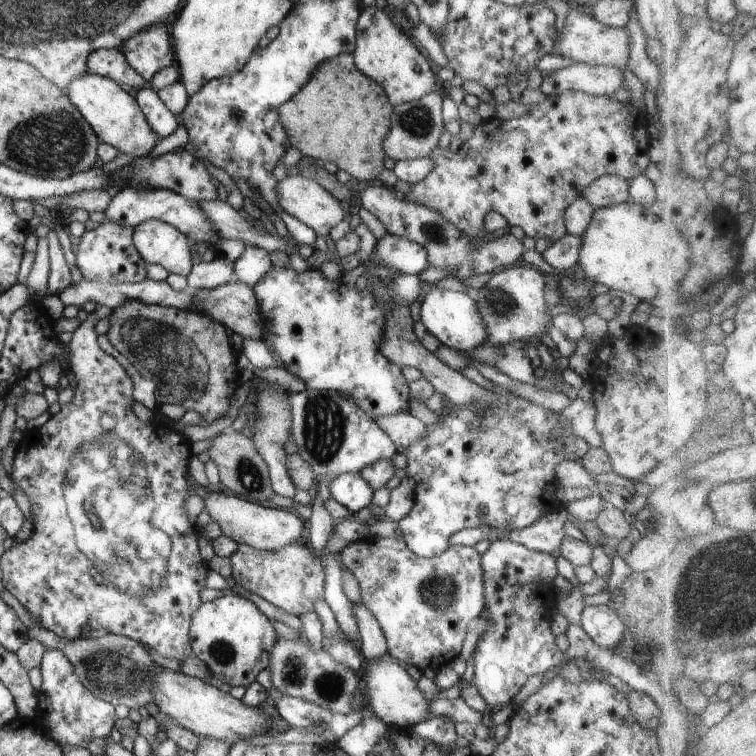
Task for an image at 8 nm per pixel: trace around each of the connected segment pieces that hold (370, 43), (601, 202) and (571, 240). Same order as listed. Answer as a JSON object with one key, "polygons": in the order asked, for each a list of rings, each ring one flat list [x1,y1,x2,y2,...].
{"polygons":[[[366,5,361,10,356,21,355,51,351,55,356,68,369,79,375,80,394,106,440,89,430,60,410,40,410,33,401,28,382,5]],[[606,175,589,184,580,195,597,209,601,209,630,202,628,187,629,182,621,176]],[[567,232,541,253,542,258,559,271,570,270,579,262,579,252,583,241,581,236]]]}

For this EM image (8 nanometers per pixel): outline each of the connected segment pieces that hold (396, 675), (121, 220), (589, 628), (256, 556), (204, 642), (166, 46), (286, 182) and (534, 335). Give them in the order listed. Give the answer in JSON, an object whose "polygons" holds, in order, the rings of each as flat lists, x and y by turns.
{"polygons":[[[386,654,382,659,366,660,361,680,365,700,368,700,372,710,387,726,396,724,398,728,409,729,432,718,427,716,432,700,424,697,424,693,418,689,417,681,410,677,407,668,392,656]],[[139,187,136,189,122,188,111,198,108,208,105,208,103,213,106,221,132,228,145,220,158,219,164,221,180,229,180,232,188,237,190,244,194,244,196,240,208,242,208,248,214,251,217,250,217,242,220,240,217,231,197,202,189,201,187,198,169,190,140,189]],[[608,605,586,606,582,611,579,625,586,631,586,634,591,636,594,644,600,648,614,651,618,644,624,643,625,624]],[[290,543,273,551,261,551,250,545,238,545,236,552,228,557,232,565,232,578,240,588,258,594,266,602,270,602,276,608,282,608,288,614,302,616,310,610,314,610,316,600,324,600,325,570,320,554,298,543]],[[226,594,213,601,202,603,191,616,189,637,193,655,205,662,209,668,209,674,213,679,211,683,224,683,231,687,244,686,244,688,258,680,260,671,269,666,272,649,279,639,274,623,254,603,236,594]],[[158,23,132,33,119,49,124,53,128,64,147,82,155,72,172,67,175,60,166,23]],[[302,175,287,176,285,179,278,181,277,189,279,205,293,217,302,221,306,226,309,226,318,235,328,236,330,230,350,212,344,210,342,201,339,201,335,196,330,194,323,186,320,186,316,181,306,180]],[[519,263,504,267,504,270,496,270,490,282,476,293,480,314,487,324,488,338,484,343,505,345,523,340,536,346,550,345,546,334,552,316,546,314,546,290,544,274,530,264]]]}

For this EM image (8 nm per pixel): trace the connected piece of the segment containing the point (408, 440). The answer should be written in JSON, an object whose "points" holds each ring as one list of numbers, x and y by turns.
{"points":[[408,412,396,413,389,417,372,417,393,440,397,448,407,452,411,444,427,435,427,426]]}

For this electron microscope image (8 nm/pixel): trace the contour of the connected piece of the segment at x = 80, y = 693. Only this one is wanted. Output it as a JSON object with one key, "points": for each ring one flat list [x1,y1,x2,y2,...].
{"points":[[46,649,39,666,43,683,39,692,40,707,44,710,45,726,50,736,62,747,86,747,88,740,109,736,118,717,114,705,99,699,88,690,75,673,69,658,58,649]]}

